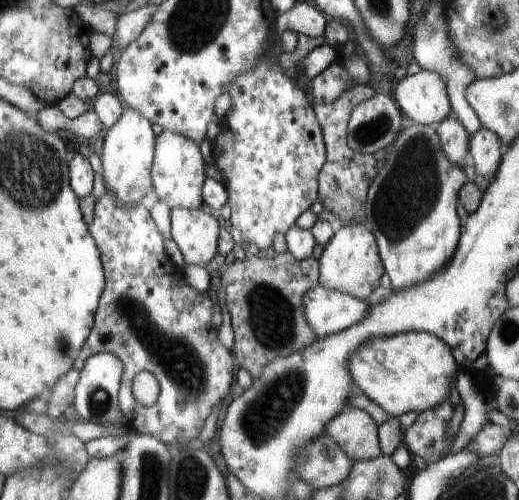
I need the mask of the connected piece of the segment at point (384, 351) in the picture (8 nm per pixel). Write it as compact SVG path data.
M407 332L374 338L351 355L349 371L356 385L391 417L436 408L449 398L450 386L461 370L452 349L427 332Z

